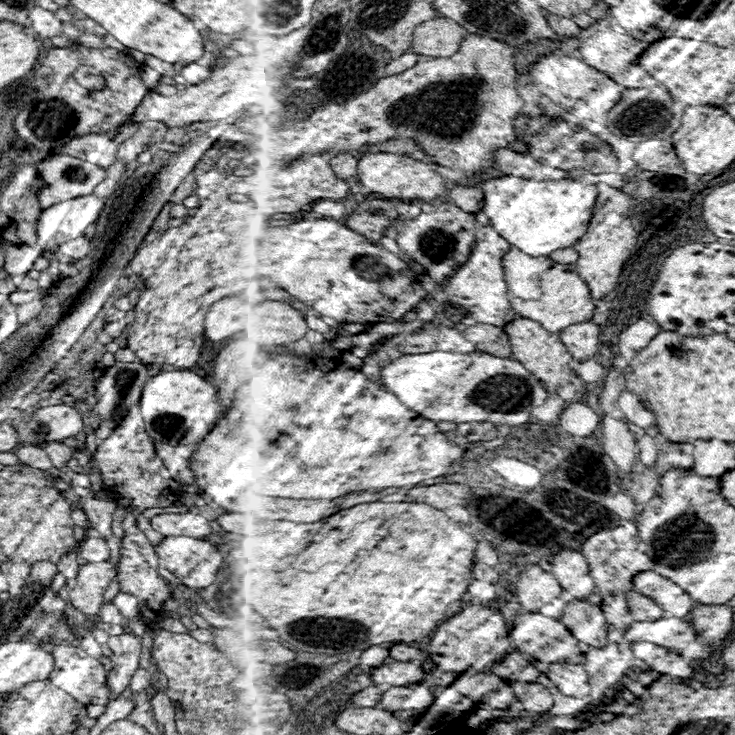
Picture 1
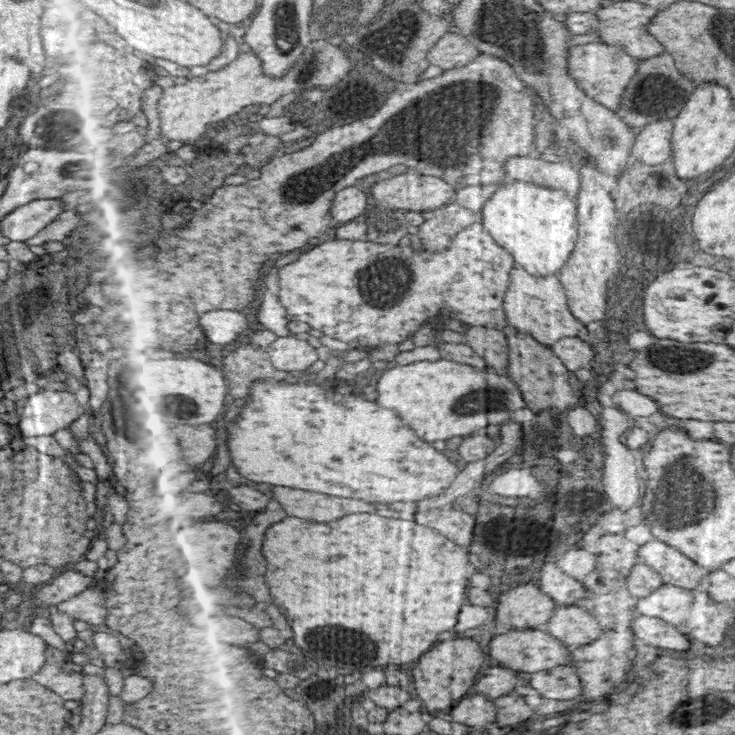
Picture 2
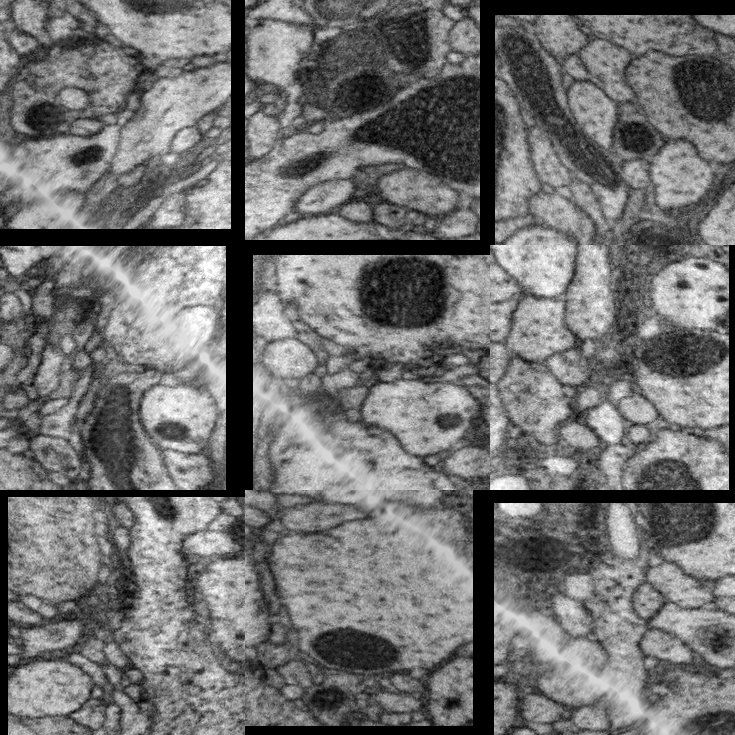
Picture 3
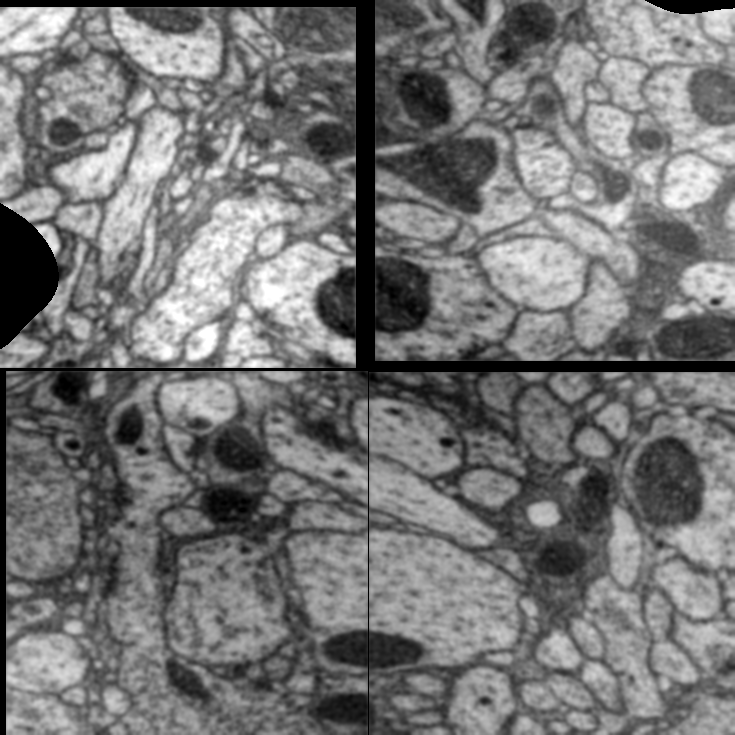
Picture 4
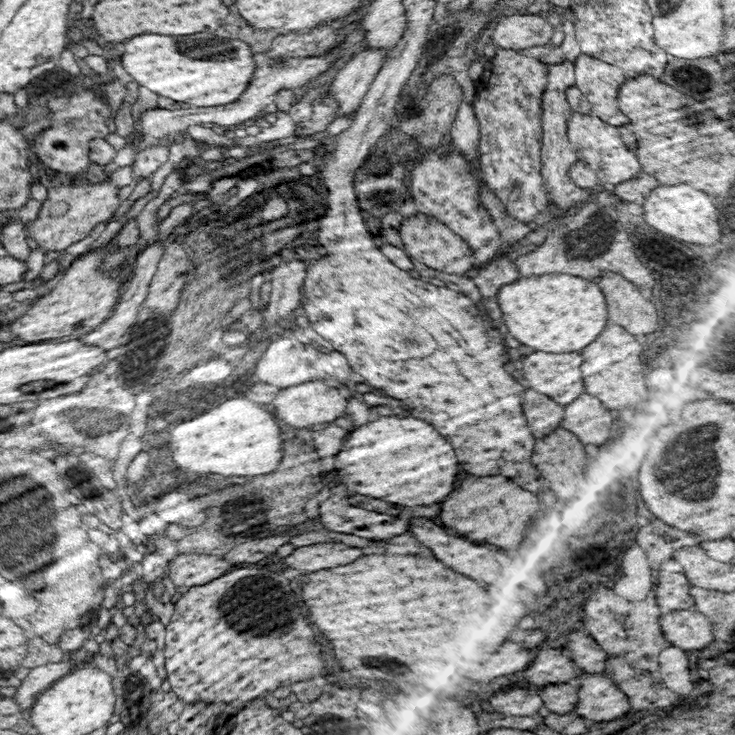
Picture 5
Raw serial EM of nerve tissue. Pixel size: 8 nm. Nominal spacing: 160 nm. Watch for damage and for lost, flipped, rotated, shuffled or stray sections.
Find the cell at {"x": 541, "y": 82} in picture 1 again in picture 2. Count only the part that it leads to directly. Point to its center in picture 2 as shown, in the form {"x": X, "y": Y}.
{"x": 606, "y": 71}

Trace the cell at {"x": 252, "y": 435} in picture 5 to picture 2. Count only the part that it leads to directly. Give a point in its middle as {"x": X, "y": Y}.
{"x": 180, "y": 391}

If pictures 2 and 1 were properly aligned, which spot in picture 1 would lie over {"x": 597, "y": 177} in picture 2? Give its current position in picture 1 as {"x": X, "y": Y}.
{"x": 603, "y": 184}

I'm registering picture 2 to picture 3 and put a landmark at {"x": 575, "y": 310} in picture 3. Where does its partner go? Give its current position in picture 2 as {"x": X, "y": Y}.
{"x": 575, "y": 312}

